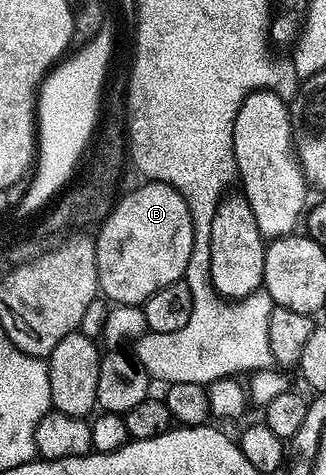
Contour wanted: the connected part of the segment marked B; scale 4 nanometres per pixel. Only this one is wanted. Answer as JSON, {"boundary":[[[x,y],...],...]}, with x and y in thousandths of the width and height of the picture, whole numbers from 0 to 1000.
{"boundary":[[[436,383],[387,415],[365,419],[334,455],[298,482],[294,552],[301,554],[301,604],[310,621],[353,642],[439,642],[479,611],[549,596],[567,577],[592,522],[592,459],[571,432],[571,419],[525,387]]]}

